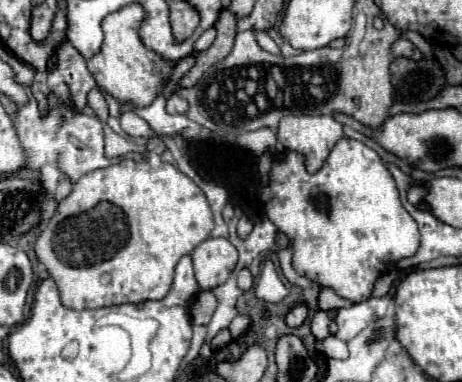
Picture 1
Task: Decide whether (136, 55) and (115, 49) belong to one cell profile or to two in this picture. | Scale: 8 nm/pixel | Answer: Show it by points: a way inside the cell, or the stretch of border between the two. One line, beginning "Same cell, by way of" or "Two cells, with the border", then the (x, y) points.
Same cell, by way of (125, 54)

